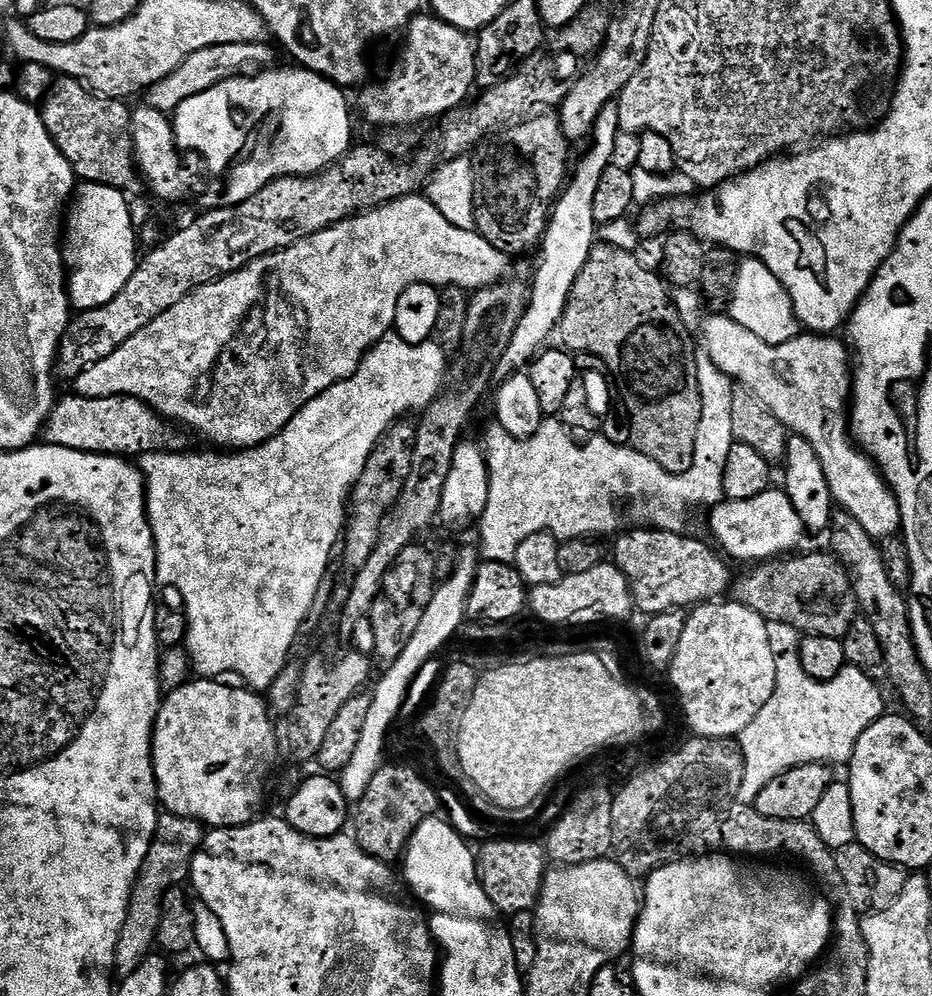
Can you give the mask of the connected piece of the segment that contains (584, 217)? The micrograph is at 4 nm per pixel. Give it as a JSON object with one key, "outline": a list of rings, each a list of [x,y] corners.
{"outline":[[[615,103],[607,104],[595,120],[588,152],[581,158],[577,168],[573,169],[569,182],[553,205],[548,229],[540,243],[542,260],[530,282],[529,306],[519,320],[506,353],[498,360],[492,372],[492,381],[495,385],[499,386],[503,381],[523,371],[541,351],[544,346],[542,344],[547,339],[550,340],[555,333],[555,326],[561,320],[568,304],[573,284],[596,243],[598,225],[594,218],[595,192],[598,190],[602,175],[614,162],[618,134],[620,135],[621,130],[619,107]]]}

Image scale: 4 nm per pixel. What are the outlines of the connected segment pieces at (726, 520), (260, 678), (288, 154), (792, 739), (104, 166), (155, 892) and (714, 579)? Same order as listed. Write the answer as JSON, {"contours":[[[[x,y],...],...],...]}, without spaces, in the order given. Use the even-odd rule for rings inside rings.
{"contours":[[[[769,490],[749,500],[725,499],[715,505],[711,512],[712,517],[708,520],[709,526],[712,527],[711,539],[721,549],[724,547],[723,551],[733,561],[767,562],[780,558],[785,554],[795,553],[799,549],[796,547],[803,542],[804,536],[806,537],[802,518],[798,518],[798,510],[794,510],[788,493],[783,490]]],[[[389,334],[380,340],[364,355],[364,361],[348,380],[330,386],[294,418],[274,438],[256,448],[236,450],[231,454],[217,454],[215,451],[204,452],[199,456],[195,450],[187,452],[151,452],[139,457],[138,467],[144,476],[144,499],[148,505],[148,521],[152,527],[152,541],[156,547],[155,583],[169,584],[184,599],[182,611],[188,617],[188,639],[186,647],[188,657],[192,659],[192,670],[200,678],[220,678],[223,672],[233,672],[241,676],[243,683],[252,690],[266,690],[278,678],[284,665],[289,663],[288,651],[300,632],[305,627],[308,612],[312,609],[314,594],[318,594],[318,586],[324,576],[329,575],[328,563],[332,560],[332,551],[337,551],[346,527],[346,509],[350,504],[353,486],[358,482],[362,470],[366,466],[366,458],[374,450],[374,446],[386,434],[386,430],[397,420],[407,417],[408,412],[429,408],[440,395],[446,384],[446,373],[450,364],[446,353],[436,342],[427,344],[411,344],[402,337]]],[[[291,66],[292,68],[275,67],[273,70],[266,70],[257,76],[235,76],[194,98],[186,98],[182,106],[178,106],[172,120],[173,130],[176,132],[176,140],[181,149],[188,152],[196,152],[203,163],[210,169],[217,168],[224,175],[224,204],[241,204],[246,202],[258,190],[262,190],[270,182],[280,179],[282,176],[314,176],[324,171],[325,168],[337,163],[345,152],[353,147],[352,141],[352,116],[348,113],[348,100],[345,89],[339,84],[333,84],[325,76],[319,76],[317,72],[311,72],[309,68]]],[[[774,622],[769,624],[766,635],[770,637],[770,650],[774,650],[776,685],[770,702],[758,710],[754,722],[738,737],[744,755],[742,786],[738,786],[736,795],[741,804],[755,805],[758,794],[791,768],[803,764],[847,765],[858,738],[886,712],[881,685],[866,678],[862,670],[846,666],[832,680],[812,680],[802,670],[801,633],[782,622]]],[[[71,78],[57,79],[47,89],[42,101],[42,115],[46,130],[50,138],[54,138],[58,150],[62,150],[66,162],[70,162],[72,173],[77,181],[105,184],[121,190],[128,190],[128,187],[138,180],[137,162],[132,149],[132,114],[133,109],[125,101],[110,100],[107,96],[93,92],[91,88]]],[[[164,814],[156,821],[156,833],[150,850],[142,862],[140,872],[132,887],[127,906],[126,920],[119,932],[115,947],[115,973],[124,979],[134,972],[151,955],[156,944],[158,926],[161,924],[161,908],[166,894],[172,888],[179,888],[189,879],[192,859],[206,835],[205,825],[199,820]],[[184,880],[184,881],[183,881]]],[[[643,527],[633,532],[621,531],[615,537],[614,563],[628,579],[633,605],[639,611],[641,608],[645,617],[675,608],[688,610],[715,601],[729,591],[734,572],[728,569],[729,561],[723,555],[716,556],[717,549],[711,543],[703,544],[692,536],[679,536],[681,533],[676,530]]]]}

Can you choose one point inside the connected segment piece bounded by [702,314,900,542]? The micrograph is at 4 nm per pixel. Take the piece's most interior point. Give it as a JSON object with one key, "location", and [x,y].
{"location":[805,383]}

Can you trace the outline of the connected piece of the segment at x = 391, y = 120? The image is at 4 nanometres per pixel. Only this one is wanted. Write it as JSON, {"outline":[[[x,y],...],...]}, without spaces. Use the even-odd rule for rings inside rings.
{"outline":[[[416,16],[402,39],[404,49],[396,65],[389,70],[388,77],[377,88],[368,86],[359,93],[361,114],[370,123],[377,124],[380,130],[416,126],[419,120],[432,120],[435,116],[447,117],[455,113],[471,94],[472,83],[478,80],[473,37],[460,28],[450,26],[439,16]]]}

